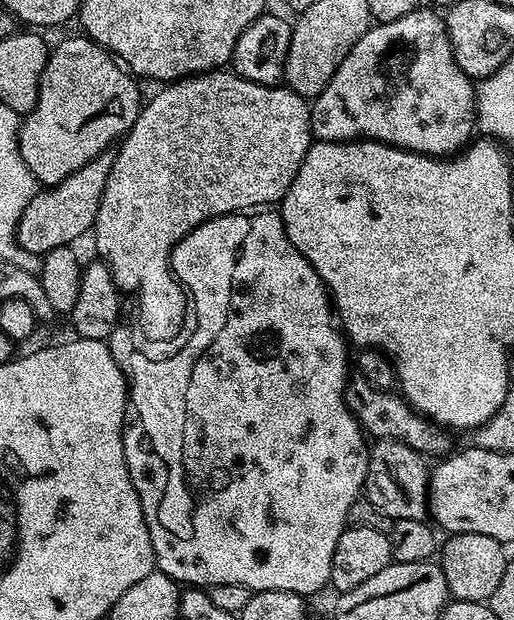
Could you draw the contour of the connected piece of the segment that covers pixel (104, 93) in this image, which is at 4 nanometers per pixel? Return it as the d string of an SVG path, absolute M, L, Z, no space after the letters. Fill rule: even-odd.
M78 38L63 39L56 47L54 44L50 48L47 64L41 73L37 105L22 120L19 129L21 157L25 157L25 165L29 165L36 184L43 187L56 187L65 181L65 177L93 161L93 157L118 144L131 130L141 110L140 84L120 66L110 51L98 47L92 39Z

